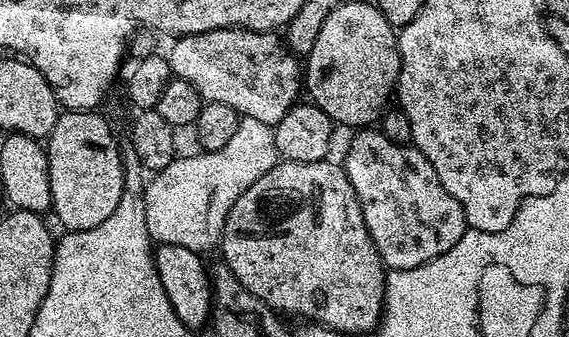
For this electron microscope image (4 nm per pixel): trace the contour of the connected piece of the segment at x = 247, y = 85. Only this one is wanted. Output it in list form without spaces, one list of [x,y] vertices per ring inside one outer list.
[[[216,29],[199,35],[178,37],[172,42],[173,50],[167,53],[173,77],[191,83],[199,91],[202,102],[227,103],[242,117],[259,119],[259,123],[270,127],[279,123],[293,105],[298,104],[303,93],[303,65],[292,49],[276,32],[256,33],[250,29]]]

